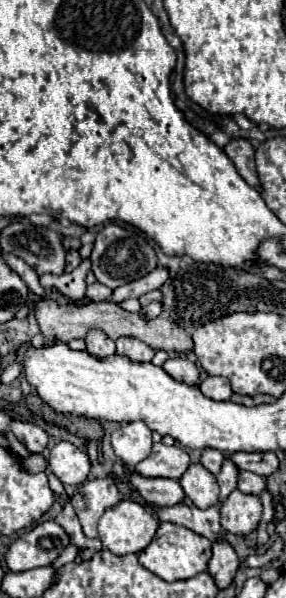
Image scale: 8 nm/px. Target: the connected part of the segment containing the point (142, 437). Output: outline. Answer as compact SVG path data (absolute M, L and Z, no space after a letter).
M143 421L123 423L117 431L113 431L111 443L115 453L121 457L121 461L129 467L135 467L151 453L153 447L151 429Z

